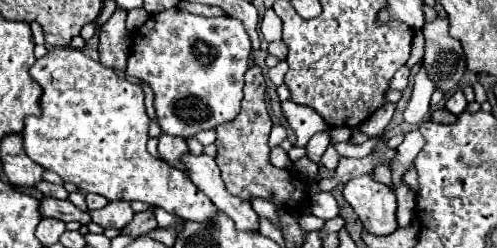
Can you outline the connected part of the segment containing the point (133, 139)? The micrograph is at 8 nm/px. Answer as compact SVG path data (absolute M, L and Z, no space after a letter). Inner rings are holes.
M59 47L49 49L49 53L35 61L31 67L31 77L41 85L43 95L41 115L29 117L21 131L23 149L25 153L43 169L55 171L63 181L77 185L83 193L97 193L109 201L145 201L149 205L163 207L169 213L179 215L181 219L189 221L211 221L217 217L217 207L199 191L189 177L177 167L155 159L147 151L147 129L149 117L143 105L143 89L129 79L121 79L115 75L113 69L103 67L101 63L87 57L83 51L73 47Z

